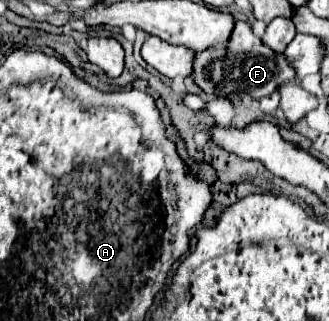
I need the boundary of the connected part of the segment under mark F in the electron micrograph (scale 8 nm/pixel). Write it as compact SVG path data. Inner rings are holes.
M247 21L235 23L231 41L225 51L227 53L205 53L203 51L195 55L195 63L193 63L195 83L209 95L217 95L225 99L243 99L243 97L261 99L265 95L271 95L283 83L289 83L295 79L295 71L291 71L287 57L263 45L263 41L257 35L253 35Z

